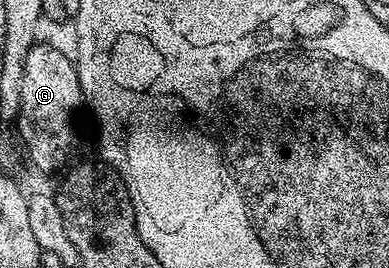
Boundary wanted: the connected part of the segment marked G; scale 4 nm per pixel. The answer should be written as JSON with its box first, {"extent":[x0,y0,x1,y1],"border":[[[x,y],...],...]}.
{"extent":[18,44,81,172],"border":[[[33,44],[26,54],[22,74],[18,125],[20,136],[24,139],[24,148],[38,171],[52,172],[55,168],[65,167],[64,159],[72,144],[72,115],[81,104],[80,79],[74,61],[50,45]]]}

